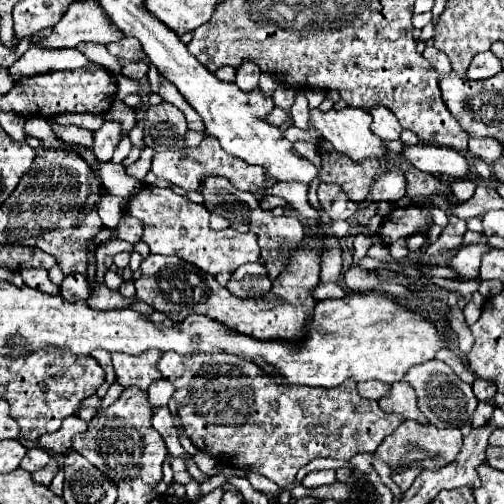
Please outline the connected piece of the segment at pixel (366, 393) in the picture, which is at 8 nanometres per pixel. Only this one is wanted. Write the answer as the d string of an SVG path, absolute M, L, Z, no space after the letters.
M361 381L357 383L357 391L363 399L381 399L387 393L387 383L379 383L379 381Z

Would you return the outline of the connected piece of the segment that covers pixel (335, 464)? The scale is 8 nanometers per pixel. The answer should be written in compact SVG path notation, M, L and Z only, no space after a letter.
M315 459L315 461L311 461L307 467L303 467L303 469L301 469L301 475L305 477L307 473L311 473L311 471L317 471L317 469L338 469L343 467L354 470L354 467L350 461L335 459Z

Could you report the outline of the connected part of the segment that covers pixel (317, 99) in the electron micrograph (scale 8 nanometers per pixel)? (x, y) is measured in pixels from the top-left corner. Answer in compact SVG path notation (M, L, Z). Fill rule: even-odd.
M314 87L313 89L310 89L310 90L311 91L305 92L305 96L309 100L309 108L314 109L319 107L319 105L326 98L326 94L323 92L328 91L328 89L322 88L322 87ZM312 91L317 91L317 92L312 92Z

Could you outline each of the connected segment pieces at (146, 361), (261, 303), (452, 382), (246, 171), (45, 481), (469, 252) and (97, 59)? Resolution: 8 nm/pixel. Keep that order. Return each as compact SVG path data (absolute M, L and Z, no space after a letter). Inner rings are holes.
M150 349L137 356L120 352L111 353L117 383L123 387L135 385L139 389L147 389L151 383L162 377L156 367L160 356L161 352L157 349ZM125 369L131 371L125 371Z
M103 227L99 235L95 235L93 245L87 247L87 251L91 251L91 259L89 259L89 267L87 267L87 281L91 283L91 295L87 299L87 305L96 310L111 310L131 307L135 301L143 301L151 307L155 307L157 311L165 313L171 321L183 321L185 317L193 315L193 313L201 313L201 315L209 315L211 319L223 323L229 327L229 331L235 333L243 333L247 337L255 337L259 341L287 341L287 343L301 343L307 333L305 333L305 325L313 315L313 307L315 307L315 297L313 297L313 289L319 283L319 271L321 271L321 257L319 251L323 249L323 233L309 229L305 231L305 239L297 245L295 253L291 255L289 267L287 267L287 289L281 285L281 277L273 281L271 293L263 295L263 297L255 297L255 299L239 299L235 295L231 295L225 287L221 287L215 277L211 275L203 275L203 271L179 257L163 257L163 255L149 255L143 263L141 263L141 277L135 281L135 297L133 299L125 299L120 304L120 293L118 290L111 290L103 283L96 282L96 265L95 251L99 245L105 244L111 238L111 230Z
M427 361L421 365L415 365L407 371L405 381L417 391L417 403L423 415L429 419L431 425L435 427L463 427L465 423L471 423L471 415L477 407L477 399L473 395L471 385L463 383L449 365L443 361Z
M207 135L197 149L185 149L185 151L164 149L163 151L157 151L155 153L155 159L153 159L151 171L157 177L167 179L173 185L183 187L185 191L201 191L201 185L203 185L203 181L207 177L213 177L213 175L215 177L225 177L225 179L231 181L231 185L235 189L253 193L255 199L261 199L261 201L267 197L265 191L275 185L273 179L267 179L267 173L263 171L263 167L255 167L255 165L243 163L241 159L235 159L235 157L227 155L223 151L223 147L219 147L219 141L213 135Z
M51 459L51 461L47 463L47 467L43 467L43 469L35 471L31 477L33 477L33 481L37 481L37 483L41 483L41 485L49 485L57 471L59 471L59 465L57 465L57 461L55 461L55 459Z
M489 243L479 245L463 245L457 255L451 259L451 267L463 277L463 279L475 279L479 275L479 263L483 257L483 251L491 251Z
M79 43L77 49L79 49L91 63L101 65L101 67L105 67L107 71L111 71L111 73L115 73L115 75L119 75L121 69L123 69L123 63L119 63L119 59L115 59L115 57L107 51L107 47L101 45L101 43Z

